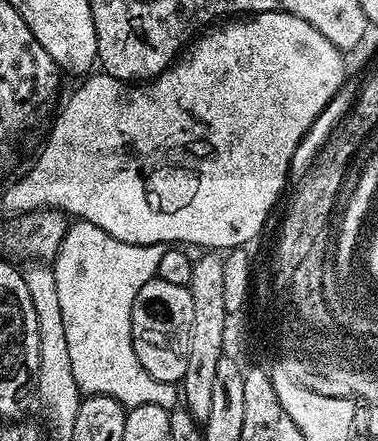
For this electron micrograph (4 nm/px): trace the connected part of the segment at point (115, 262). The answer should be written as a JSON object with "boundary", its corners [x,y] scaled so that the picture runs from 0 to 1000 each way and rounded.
{"boundary":[[[198,499],[180,510],[167,560],[140,587],[140,610],[151,673],[161,680],[161,717],[172,726],[172,771],[183,780],[183,807],[193,814],[193,862],[204,862],[212,896],[288,898],[328,925],[415,916],[415,925],[450,934],[476,918],[479,893],[466,868],[405,862],[405,853],[384,844],[373,816],[362,816],[362,798],[352,798],[347,760],[352,680],[362,680],[362,662],[373,662],[373,653],[418,624],[426,580],[437,580],[442,565],[429,549],[341,553],[331,544],[310,544],[310,535],[288,535],[288,526],[257,517],[257,508]]]}

